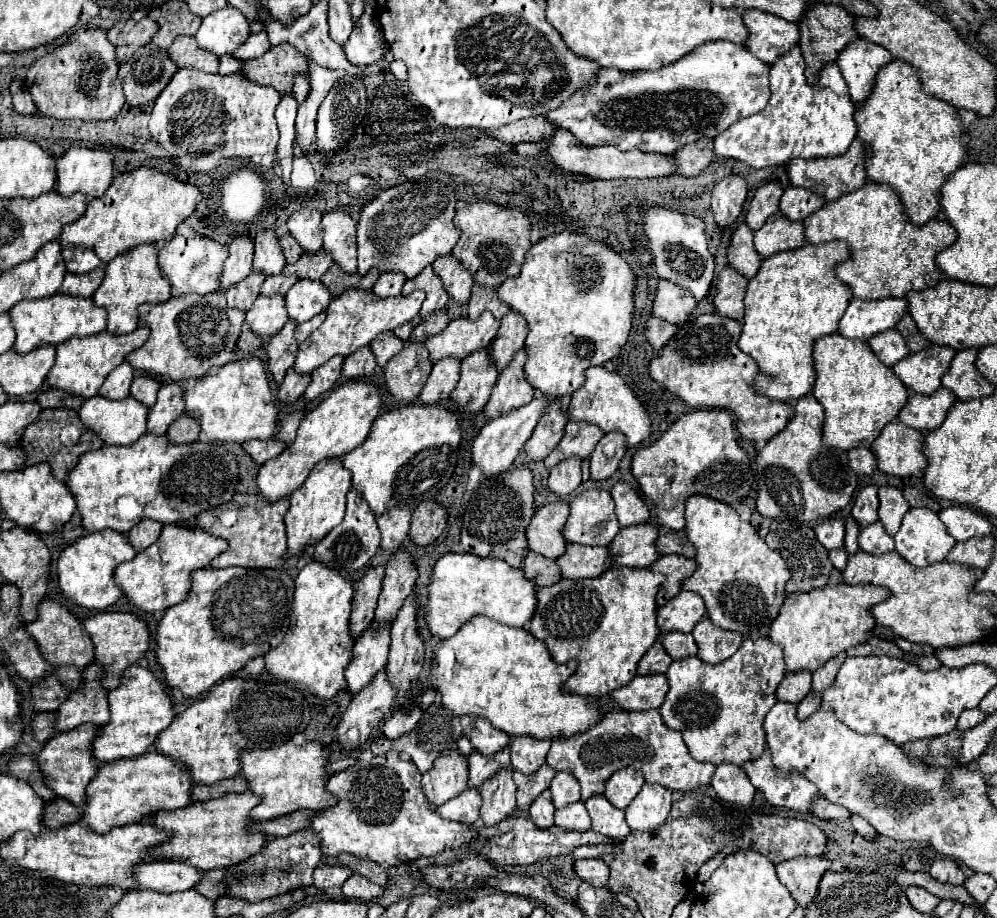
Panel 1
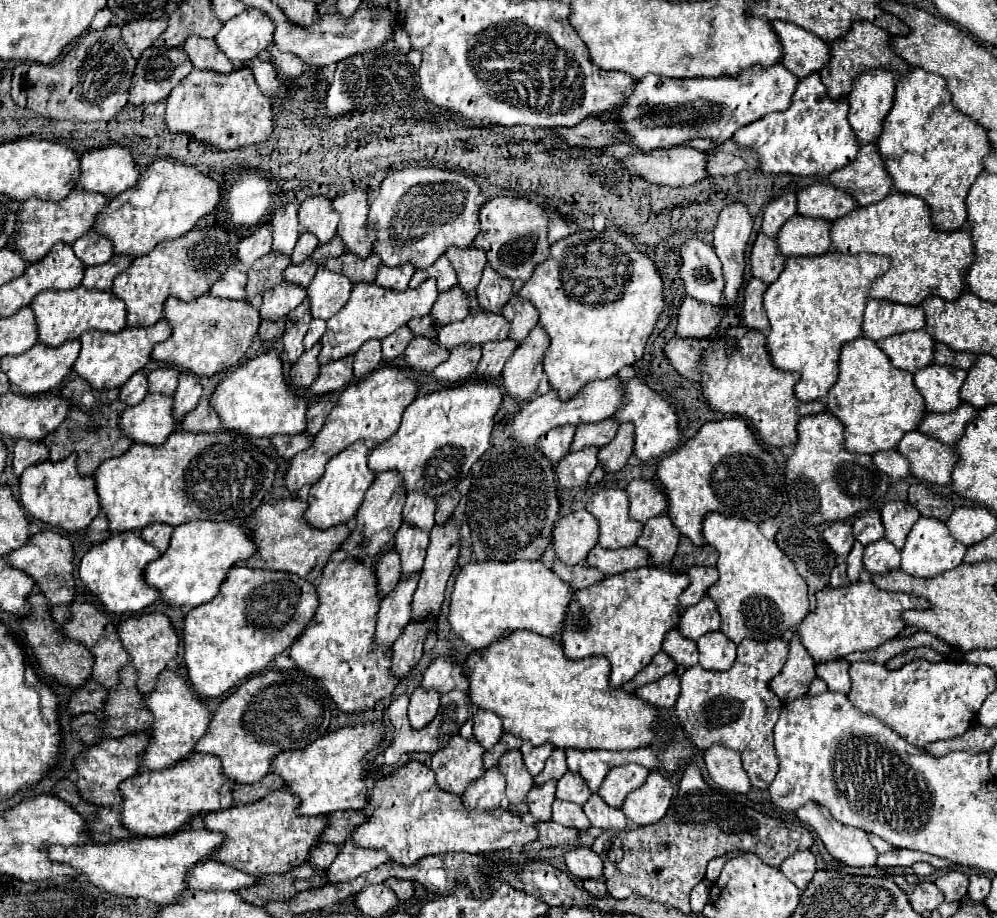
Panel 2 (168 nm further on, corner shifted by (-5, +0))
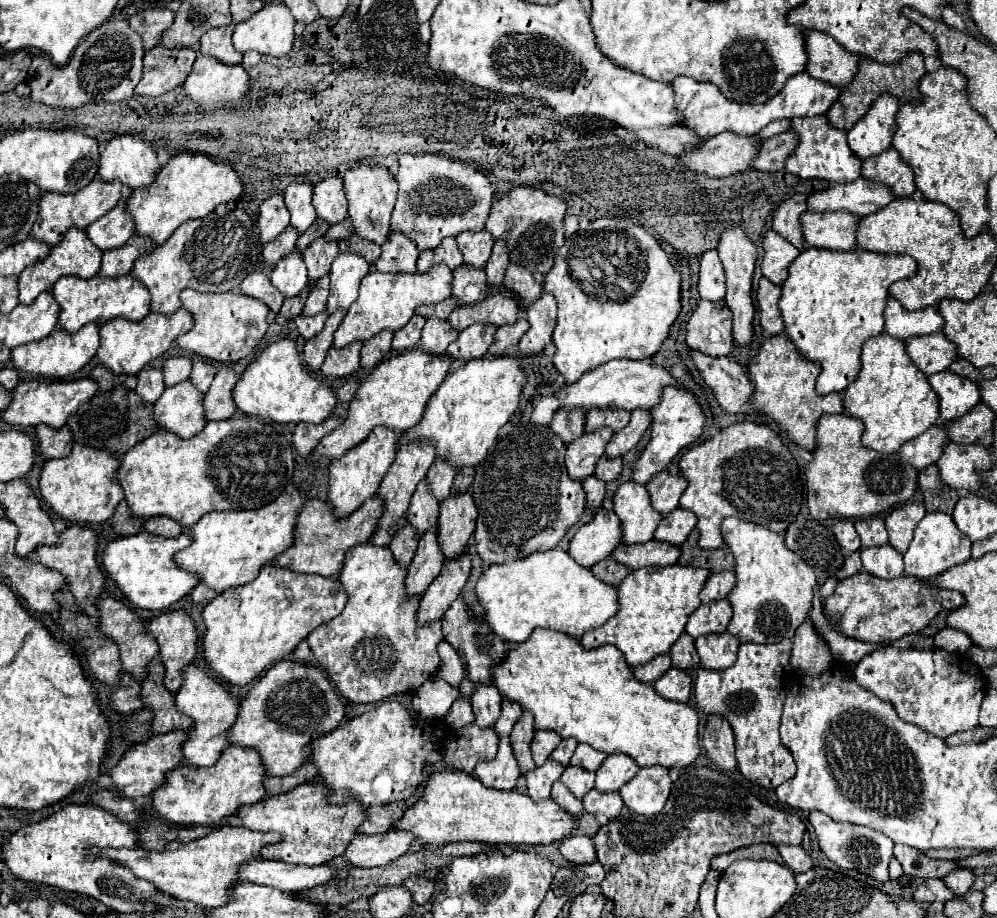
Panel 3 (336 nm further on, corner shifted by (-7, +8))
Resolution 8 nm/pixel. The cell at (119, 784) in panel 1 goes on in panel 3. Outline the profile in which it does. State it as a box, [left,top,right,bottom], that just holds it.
[151,746,265,826]

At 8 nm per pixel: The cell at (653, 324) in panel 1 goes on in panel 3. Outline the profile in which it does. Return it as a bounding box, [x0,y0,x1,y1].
[689,348,755,414]

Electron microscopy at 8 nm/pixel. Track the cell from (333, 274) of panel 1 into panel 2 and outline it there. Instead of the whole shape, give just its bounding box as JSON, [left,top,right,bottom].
[325,252,381,284]

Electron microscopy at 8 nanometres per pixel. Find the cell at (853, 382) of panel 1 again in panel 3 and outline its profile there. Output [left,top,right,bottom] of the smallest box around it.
[843,334,939,452]

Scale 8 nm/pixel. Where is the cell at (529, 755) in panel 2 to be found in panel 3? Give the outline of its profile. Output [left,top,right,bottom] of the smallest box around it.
[531,730,561,766]

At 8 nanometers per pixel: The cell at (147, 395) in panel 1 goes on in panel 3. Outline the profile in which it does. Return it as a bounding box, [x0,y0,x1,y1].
[163,356,191,386]

